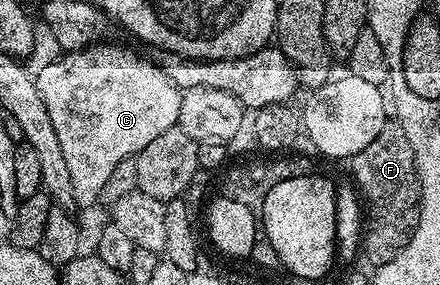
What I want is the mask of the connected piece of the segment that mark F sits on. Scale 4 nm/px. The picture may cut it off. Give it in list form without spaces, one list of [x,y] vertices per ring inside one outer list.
[[[386,122],[379,137],[375,137],[367,149],[353,156],[351,166],[352,182],[367,208],[363,215],[361,243],[369,243],[369,255],[383,266],[409,244],[419,225],[421,212],[421,186],[415,153],[411,153],[411,141],[407,141],[407,133],[403,133],[400,122]]]

